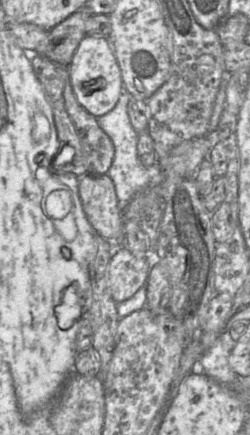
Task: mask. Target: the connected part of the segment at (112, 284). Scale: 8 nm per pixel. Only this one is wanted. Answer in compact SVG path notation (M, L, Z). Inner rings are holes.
M126 247L114 251L108 268L108 286L113 300L118 304L131 298L141 287L146 286L151 269L151 256L138 258Z

